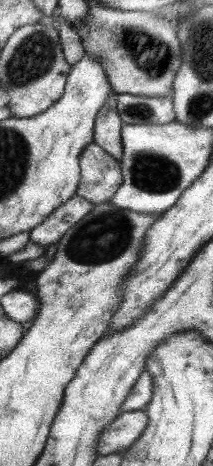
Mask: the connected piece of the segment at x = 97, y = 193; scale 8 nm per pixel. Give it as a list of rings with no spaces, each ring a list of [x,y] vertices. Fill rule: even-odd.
[[[93,141],[84,146],[79,157],[79,182],[75,194],[91,204],[109,199],[120,187],[123,177],[121,167]]]

